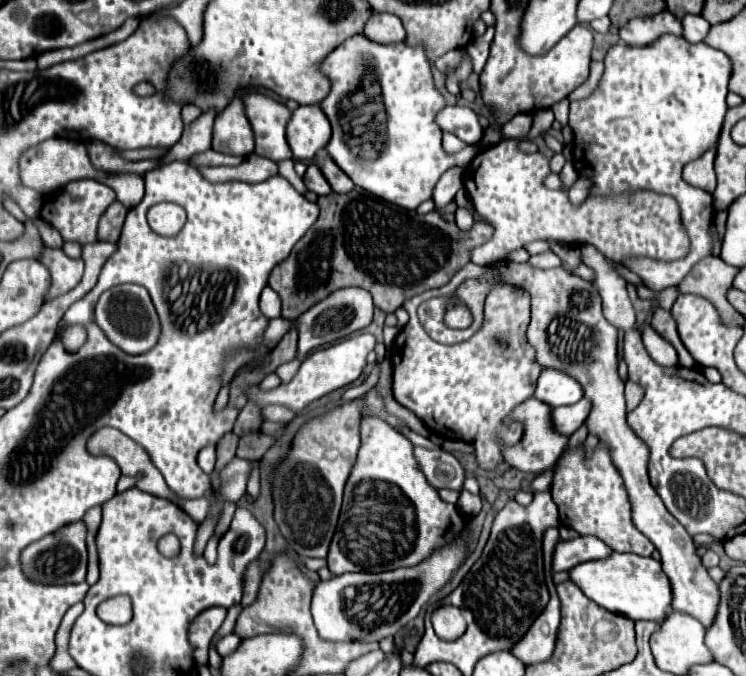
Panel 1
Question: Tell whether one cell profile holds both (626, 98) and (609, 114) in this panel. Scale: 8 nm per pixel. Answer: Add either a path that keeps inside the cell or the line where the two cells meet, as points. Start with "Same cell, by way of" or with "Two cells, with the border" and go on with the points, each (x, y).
Same cell, by way of (615, 111)

